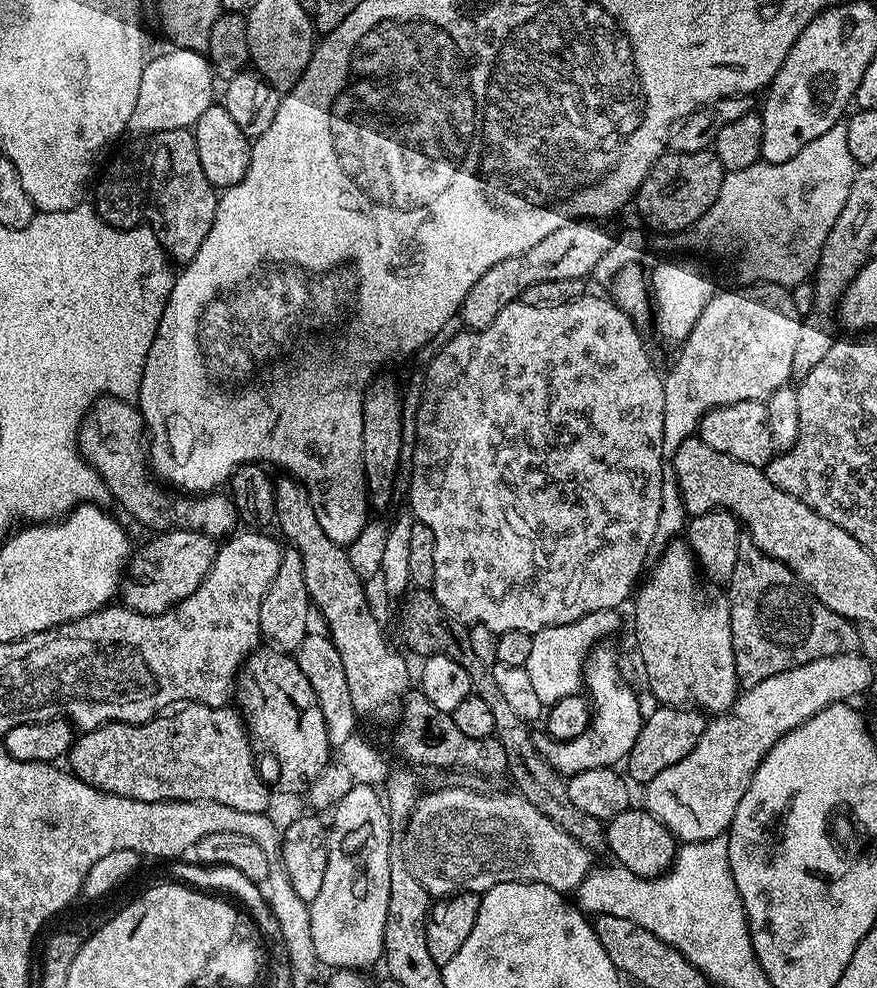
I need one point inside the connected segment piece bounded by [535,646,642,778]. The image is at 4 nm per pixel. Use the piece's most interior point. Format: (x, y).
(616, 718)

